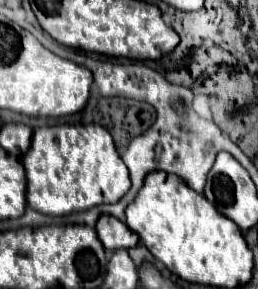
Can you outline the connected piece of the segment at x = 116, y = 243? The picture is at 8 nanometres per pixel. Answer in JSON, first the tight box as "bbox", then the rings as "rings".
{"bbox":[96,215,138,251],"rings":[[[100,215],[96,223],[96,233],[98,239],[102,241],[104,249],[114,251],[114,249],[130,249],[138,243],[138,235],[126,227],[120,219],[112,215]]]}

